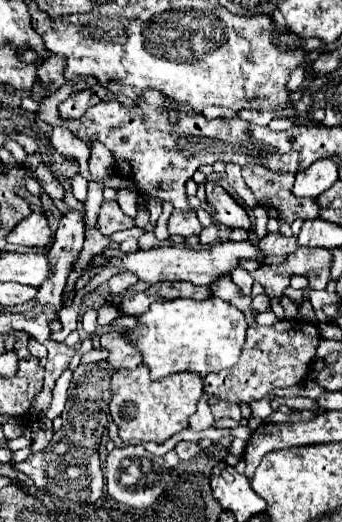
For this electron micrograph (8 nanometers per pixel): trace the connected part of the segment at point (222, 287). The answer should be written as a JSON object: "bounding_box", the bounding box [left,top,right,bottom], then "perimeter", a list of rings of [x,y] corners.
{"bounding_box":[211,274,257,322],"perimeter":[[[225,274],[221,276],[217,282],[213,282],[211,290],[215,292],[217,298],[223,298],[223,300],[229,300],[233,304],[237,304],[237,308],[253,322],[257,312],[253,312],[253,306],[251,306],[251,296],[245,296],[233,282],[231,282],[231,276]]]}

